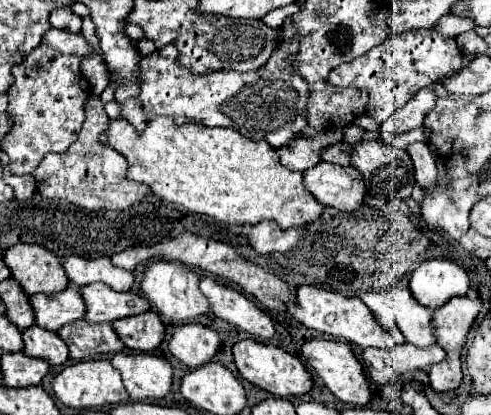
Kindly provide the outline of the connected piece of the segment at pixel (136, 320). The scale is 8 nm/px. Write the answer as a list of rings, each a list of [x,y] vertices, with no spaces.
[[[153,310],[115,320],[113,330],[131,350],[153,352],[163,340],[163,322]]]

